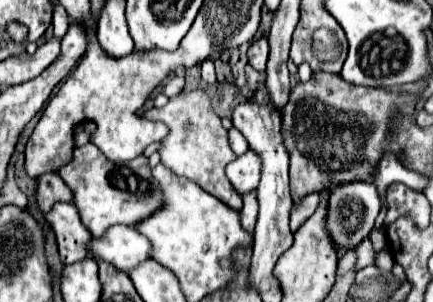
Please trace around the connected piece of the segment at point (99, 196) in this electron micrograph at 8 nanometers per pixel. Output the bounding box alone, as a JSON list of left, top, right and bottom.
[58,143,162,237]

